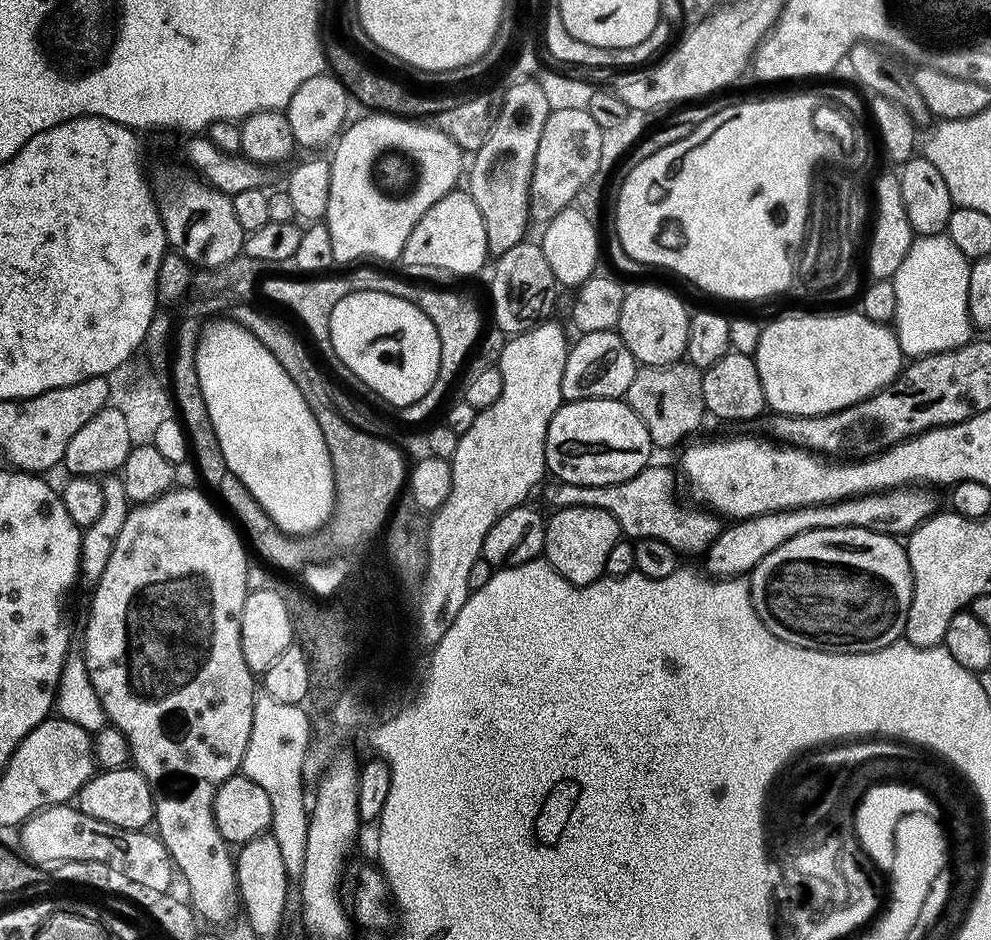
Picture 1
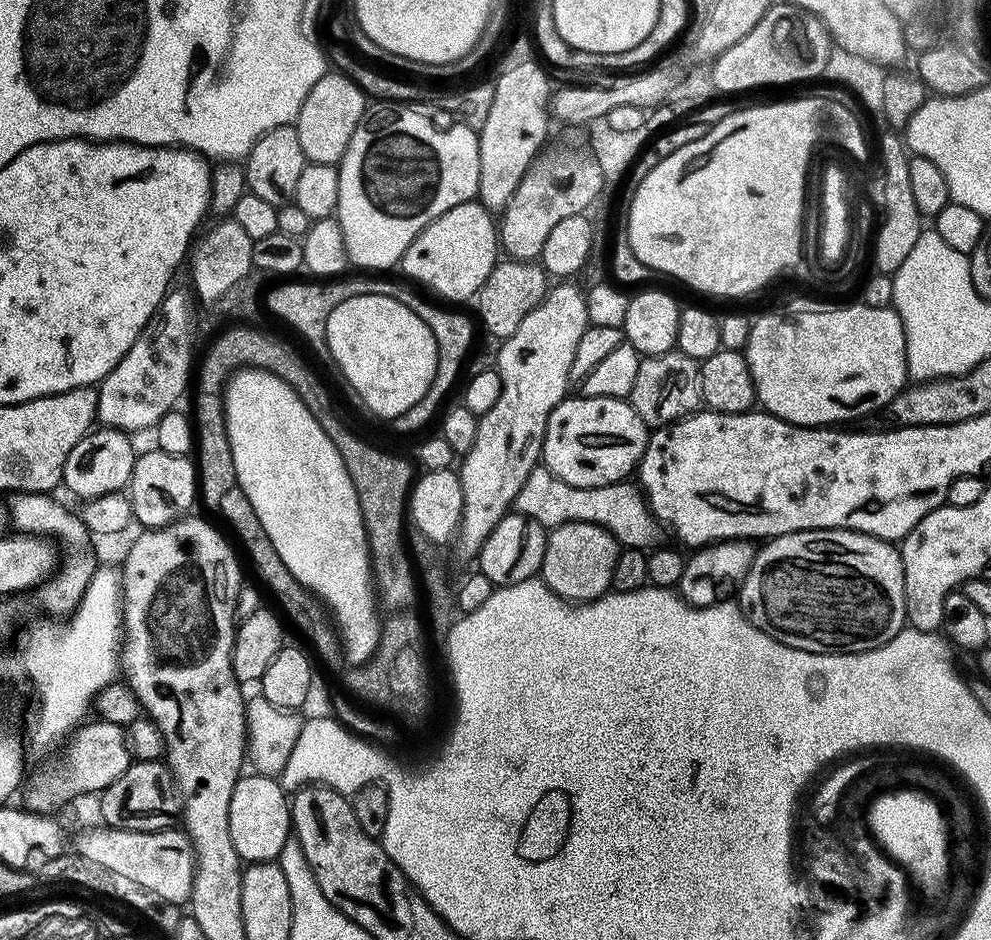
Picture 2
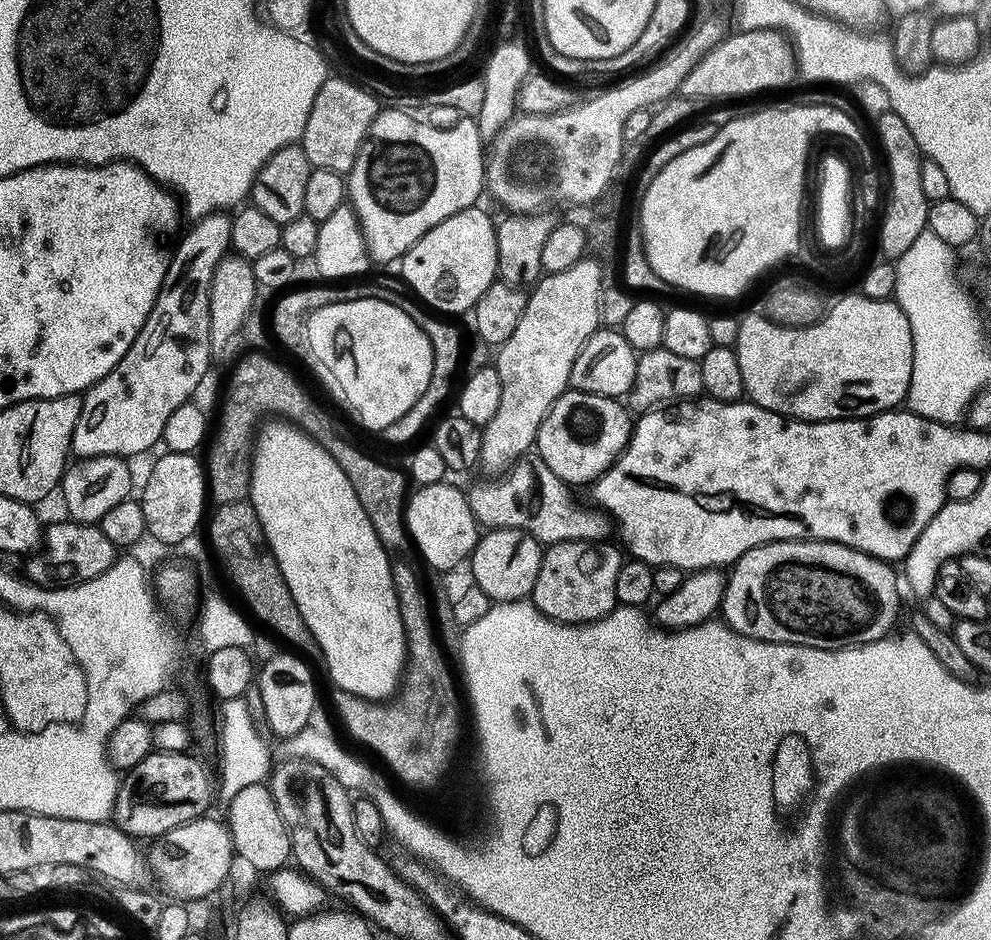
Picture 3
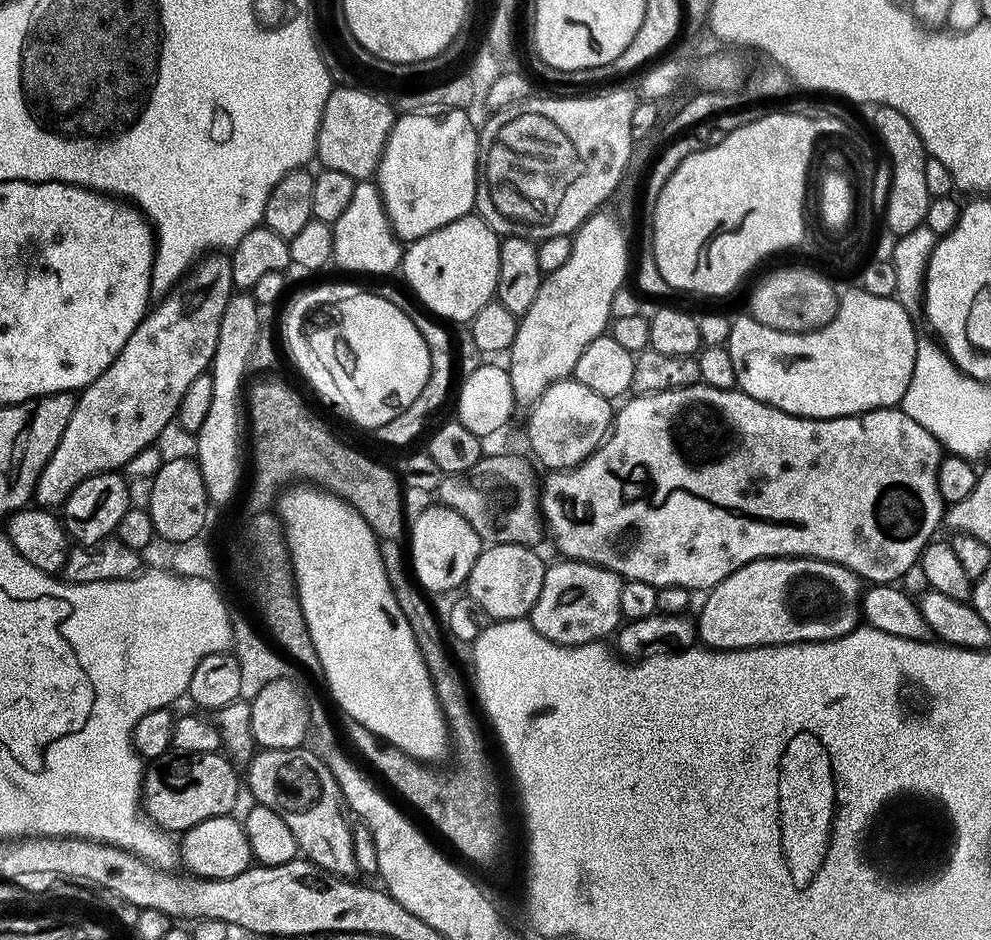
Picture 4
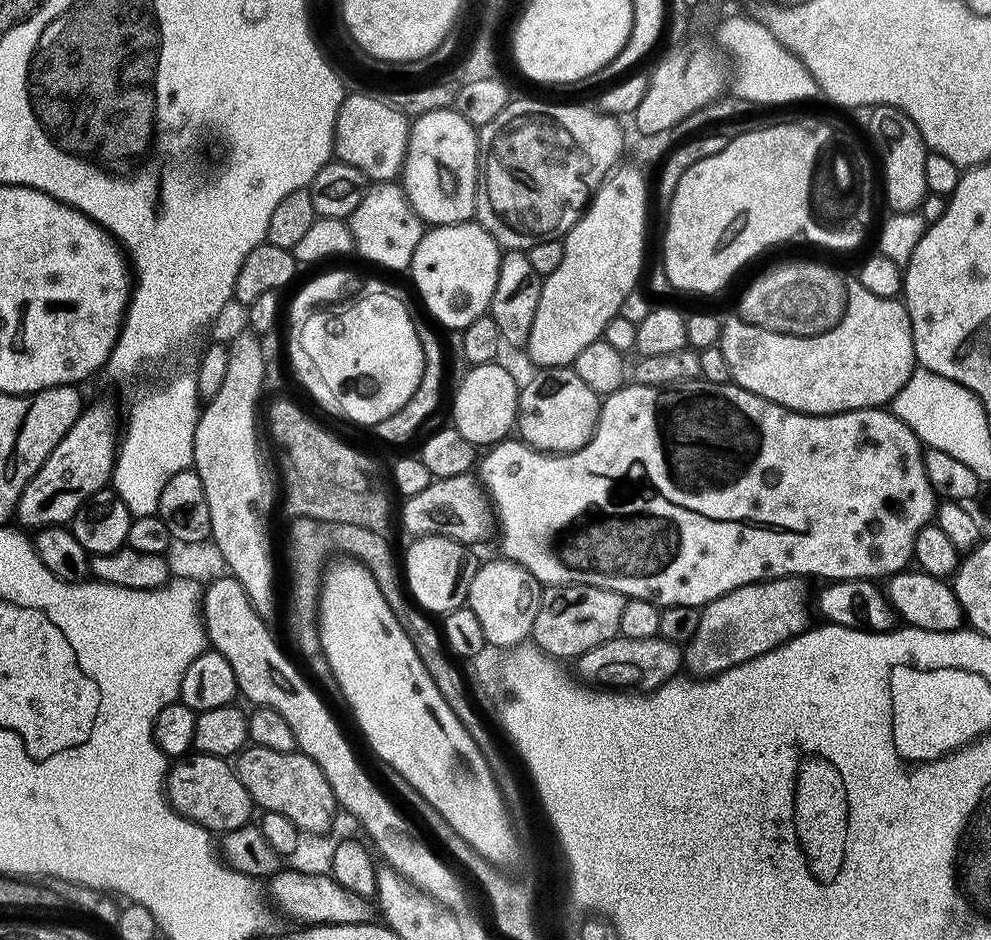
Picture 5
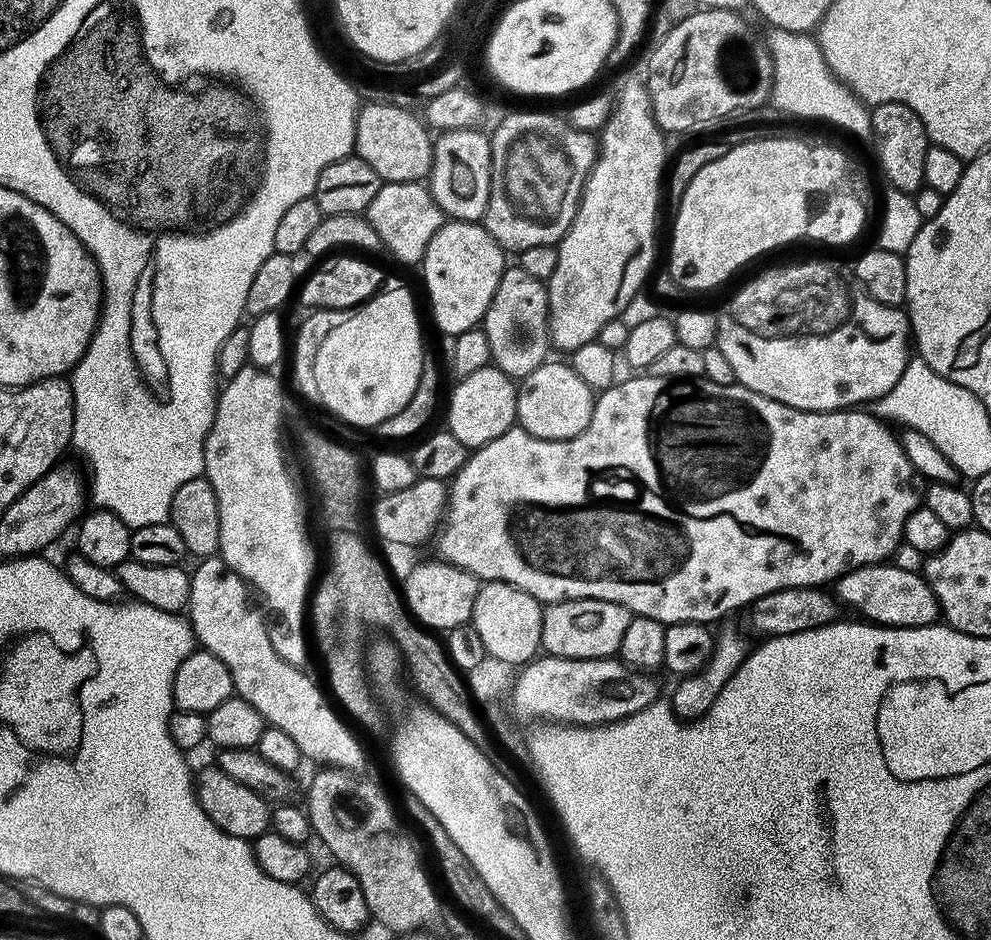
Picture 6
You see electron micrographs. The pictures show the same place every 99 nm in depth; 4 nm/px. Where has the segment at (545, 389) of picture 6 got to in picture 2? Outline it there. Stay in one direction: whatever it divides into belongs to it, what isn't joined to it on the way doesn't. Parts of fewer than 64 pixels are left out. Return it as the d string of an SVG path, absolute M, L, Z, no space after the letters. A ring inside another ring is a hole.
M569 395L560 401L557 408L550 414L546 422L544 435L544 451L542 453L543 467L549 468L562 482L570 482L570 486L610 486L627 481L628 476L640 467L640 459L648 445L650 429L638 418L631 403L627 399L614 396L585 396Z

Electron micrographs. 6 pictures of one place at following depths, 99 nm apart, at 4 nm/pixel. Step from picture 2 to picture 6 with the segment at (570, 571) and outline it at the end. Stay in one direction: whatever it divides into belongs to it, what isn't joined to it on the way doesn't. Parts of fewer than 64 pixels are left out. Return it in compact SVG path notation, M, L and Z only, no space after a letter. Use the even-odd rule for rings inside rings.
M558 600L544 608L544 625L540 643L549 656L563 656L566 660L602 660L612 658L619 653L620 643L633 613L620 604L605 600Z

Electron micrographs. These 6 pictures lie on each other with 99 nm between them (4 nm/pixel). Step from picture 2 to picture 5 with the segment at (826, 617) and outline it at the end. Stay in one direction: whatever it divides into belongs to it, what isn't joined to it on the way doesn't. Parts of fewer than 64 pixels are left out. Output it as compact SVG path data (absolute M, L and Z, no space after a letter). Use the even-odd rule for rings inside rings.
M784 576L780 580L760 580L757 584L747 584L738 590L730 590L726 594L722 594L722 598L705 604L700 609L698 628L683 649L683 667L689 668L692 671L689 673L693 677L711 678L742 662L758 658L762 654L774 650L779 644L784 644L795 636L801 636L807 632L810 627L810 621L808 621L810 594L808 598L808 588L804 584L807 583L799 576Z

